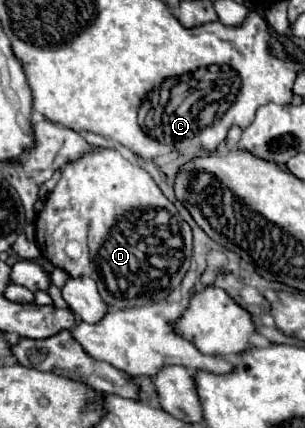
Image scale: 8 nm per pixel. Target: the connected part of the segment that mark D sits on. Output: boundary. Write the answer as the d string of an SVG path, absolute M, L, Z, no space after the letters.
M97 149L75 163L67 163L55 189L47 197L45 209L37 215L35 243L41 255L69 277L91 277L103 301L115 309L139 307L167 299L181 285L191 265L191 227L177 215L175 205L161 193L151 175L129 163L117 149Z

